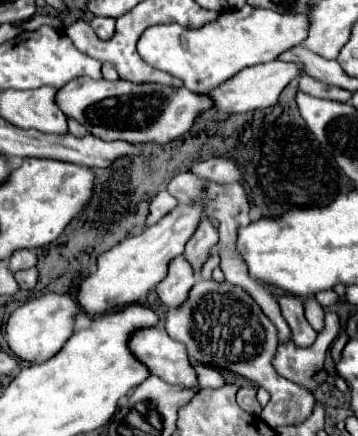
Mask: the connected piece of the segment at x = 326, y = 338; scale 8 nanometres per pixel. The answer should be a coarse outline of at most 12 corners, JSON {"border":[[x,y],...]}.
{"border":[[326,314],[316,342],[300,348],[280,344],[274,368],[286,380],[314,394],[316,374],[338,336],[340,318]]}

